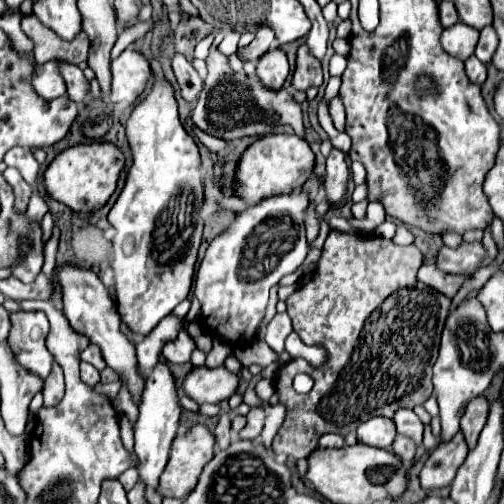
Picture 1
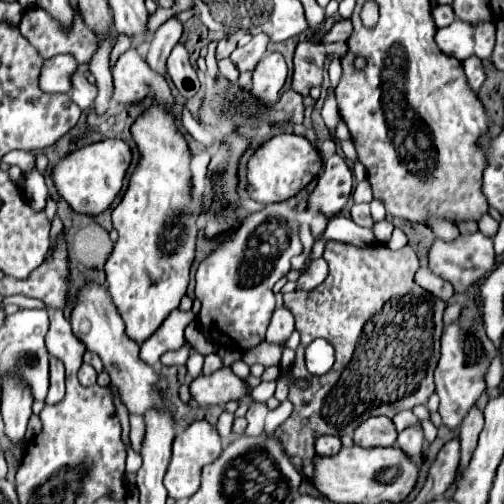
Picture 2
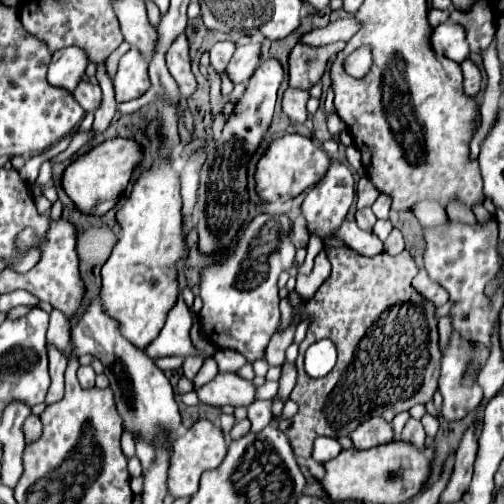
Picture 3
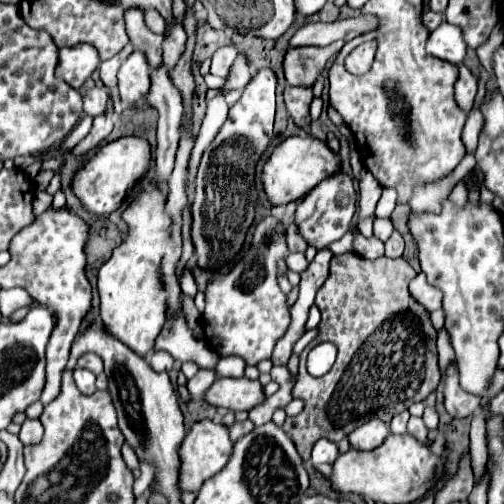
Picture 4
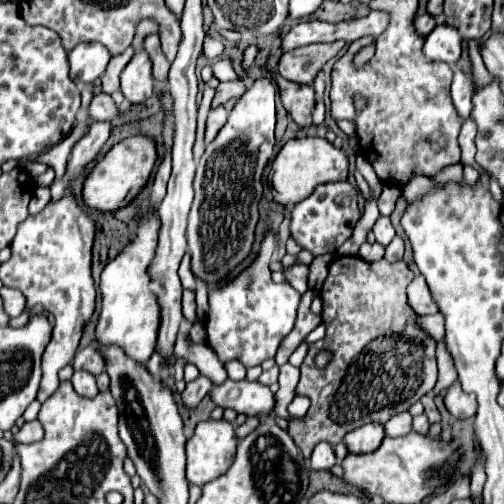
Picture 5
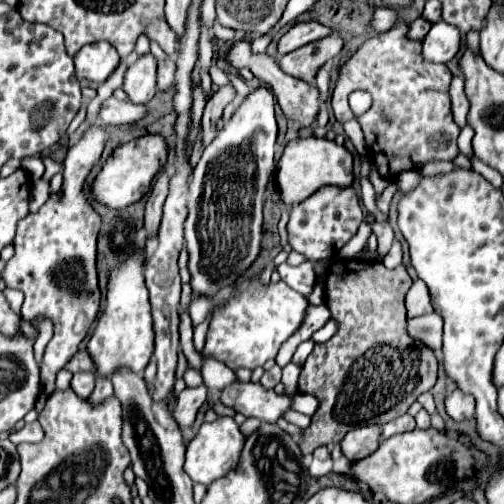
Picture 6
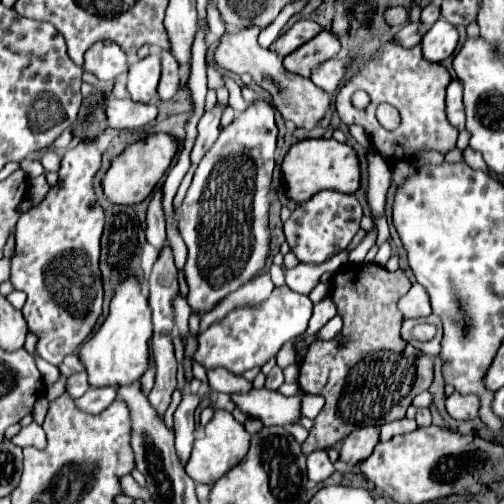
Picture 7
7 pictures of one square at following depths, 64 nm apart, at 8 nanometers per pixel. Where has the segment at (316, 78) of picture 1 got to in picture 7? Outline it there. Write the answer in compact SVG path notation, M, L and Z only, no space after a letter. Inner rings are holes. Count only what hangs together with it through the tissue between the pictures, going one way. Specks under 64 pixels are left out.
M322 30L320 36L312 38L308 44L302 44L296 52L290 52L284 58L284 68L292 74L310 78L310 74L312 74L312 70L316 70L316 66L330 60L338 52L340 52L340 40L334 34Z

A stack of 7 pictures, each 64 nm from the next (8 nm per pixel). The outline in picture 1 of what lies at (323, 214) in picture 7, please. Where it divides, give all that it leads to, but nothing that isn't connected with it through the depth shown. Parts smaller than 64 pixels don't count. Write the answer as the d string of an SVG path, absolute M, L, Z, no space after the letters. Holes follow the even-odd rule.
M332 148L330 156L326 158L326 176L324 176L324 192L326 198L334 204L338 202L348 186L348 166L346 166L346 154Z

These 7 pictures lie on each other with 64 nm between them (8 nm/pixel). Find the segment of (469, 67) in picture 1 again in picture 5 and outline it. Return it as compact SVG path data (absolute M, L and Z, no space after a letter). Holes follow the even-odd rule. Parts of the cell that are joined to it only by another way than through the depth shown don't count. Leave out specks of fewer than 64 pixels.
M454 70L454 82L452 82L452 102L458 114L466 120L472 112L472 94L474 92L474 82L470 74L464 74L462 70Z

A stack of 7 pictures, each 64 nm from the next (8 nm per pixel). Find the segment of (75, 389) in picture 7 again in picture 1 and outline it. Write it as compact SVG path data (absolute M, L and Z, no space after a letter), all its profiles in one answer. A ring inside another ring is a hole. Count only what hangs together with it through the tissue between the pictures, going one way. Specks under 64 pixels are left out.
M88 362L80 364L80 376L82 376L82 382L88 384L88 386L94 386L94 384L100 382L100 372Z

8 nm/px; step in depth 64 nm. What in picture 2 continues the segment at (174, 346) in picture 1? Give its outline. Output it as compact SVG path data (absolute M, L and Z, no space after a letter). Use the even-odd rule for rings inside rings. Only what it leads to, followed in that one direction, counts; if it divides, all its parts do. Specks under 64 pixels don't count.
M186 342L182 348L178 350L168 350L164 356L162 356L162 364L164 366L180 366L180 364L186 364L188 356L192 352L192 346Z

